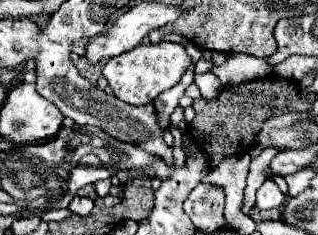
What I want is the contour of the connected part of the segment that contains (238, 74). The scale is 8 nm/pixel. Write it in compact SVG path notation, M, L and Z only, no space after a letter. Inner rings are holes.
M244 53L228 55L224 65L212 65L212 73L226 87L228 83L244 83L250 79L262 79L273 73L273 66L267 58L252 57Z

